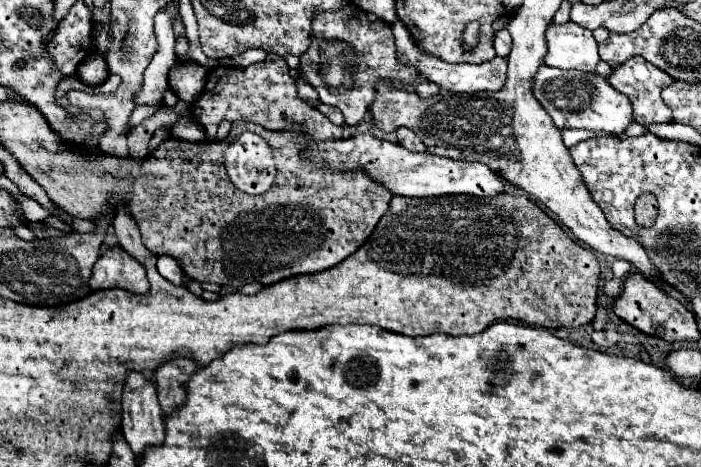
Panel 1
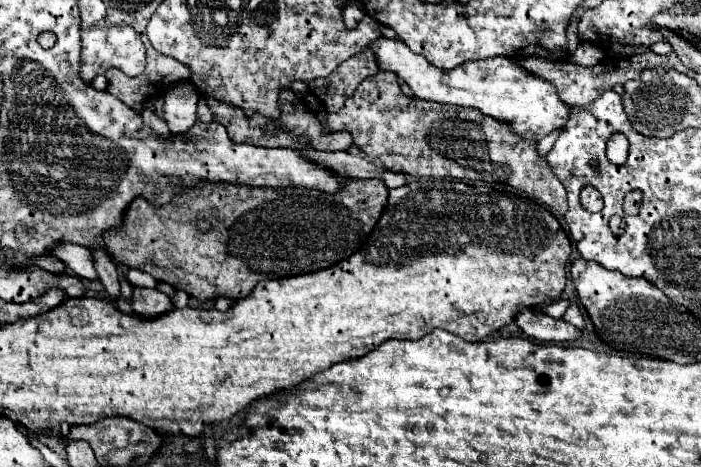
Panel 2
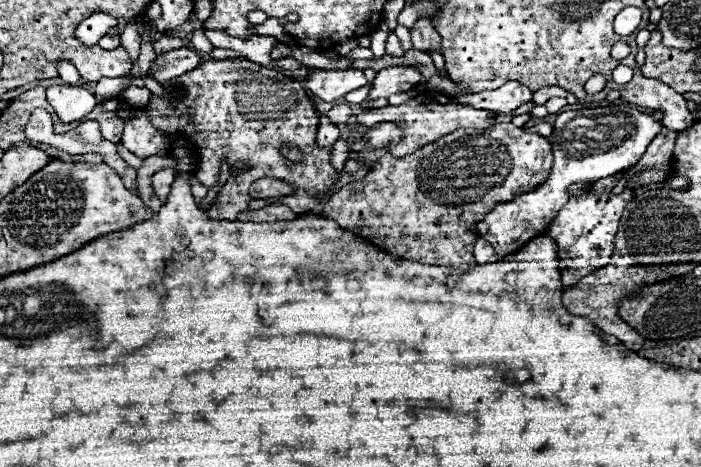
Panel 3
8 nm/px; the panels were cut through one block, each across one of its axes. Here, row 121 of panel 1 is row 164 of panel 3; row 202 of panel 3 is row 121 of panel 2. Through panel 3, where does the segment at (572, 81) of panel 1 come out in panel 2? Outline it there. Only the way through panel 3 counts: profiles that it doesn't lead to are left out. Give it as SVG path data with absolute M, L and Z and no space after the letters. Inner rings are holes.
M380 36L378 40L374 40L374 44L370 44L370 48L376 54L380 70L398 74L410 86L416 98L432 100L440 104L476 108L482 114L492 116L494 120L502 120L510 124L510 128L524 140L528 138L540 140L548 136L552 130L562 128L572 110L572 106L560 102L556 88L550 82L518 68L512 58L494 56L486 60L464 62L458 68L448 72L432 66L420 54L414 54L402 40L390 40Z

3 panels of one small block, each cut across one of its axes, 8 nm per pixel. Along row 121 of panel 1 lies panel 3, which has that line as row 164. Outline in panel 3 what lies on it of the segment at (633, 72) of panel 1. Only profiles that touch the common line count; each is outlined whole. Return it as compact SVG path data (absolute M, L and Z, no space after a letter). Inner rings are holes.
M662 128L658 136L650 142L638 164L634 164L627 172L615 174L614 178L596 182L594 192L610 192L621 178L627 179L627 187L631 189L639 189L648 184L662 184L672 172L670 164L676 136L678 132Z

